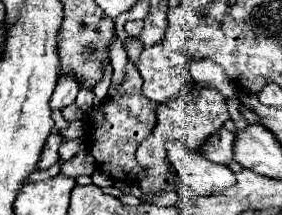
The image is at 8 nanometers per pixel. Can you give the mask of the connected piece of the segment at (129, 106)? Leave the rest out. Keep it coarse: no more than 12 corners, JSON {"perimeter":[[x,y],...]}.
{"perimeter":[[128,61],[88,125],[88,151],[112,179],[141,181],[136,148],[156,125]]}

